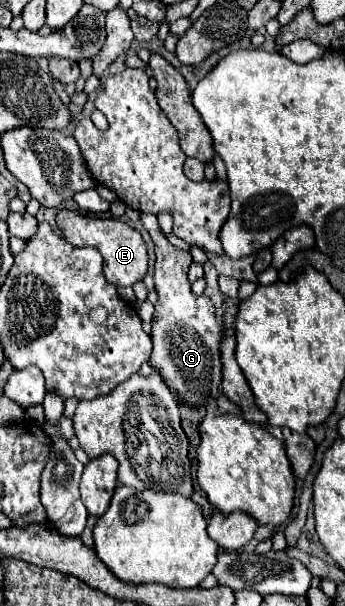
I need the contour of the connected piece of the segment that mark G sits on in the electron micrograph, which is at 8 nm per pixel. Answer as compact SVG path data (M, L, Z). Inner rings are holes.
M144 213L142 225L148 229L154 241L154 285L158 293L158 301L154 305L152 317L152 355L150 365L158 371L164 385L174 391L174 395L188 407L200 409L206 405L206 399L216 399L220 395L222 383L222 359L220 359L220 343L224 339L224 323L216 317L216 307L204 295L194 295L192 285L186 277L188 265L192 257L188 251L176 249L166 235L162 233L156 215Z

